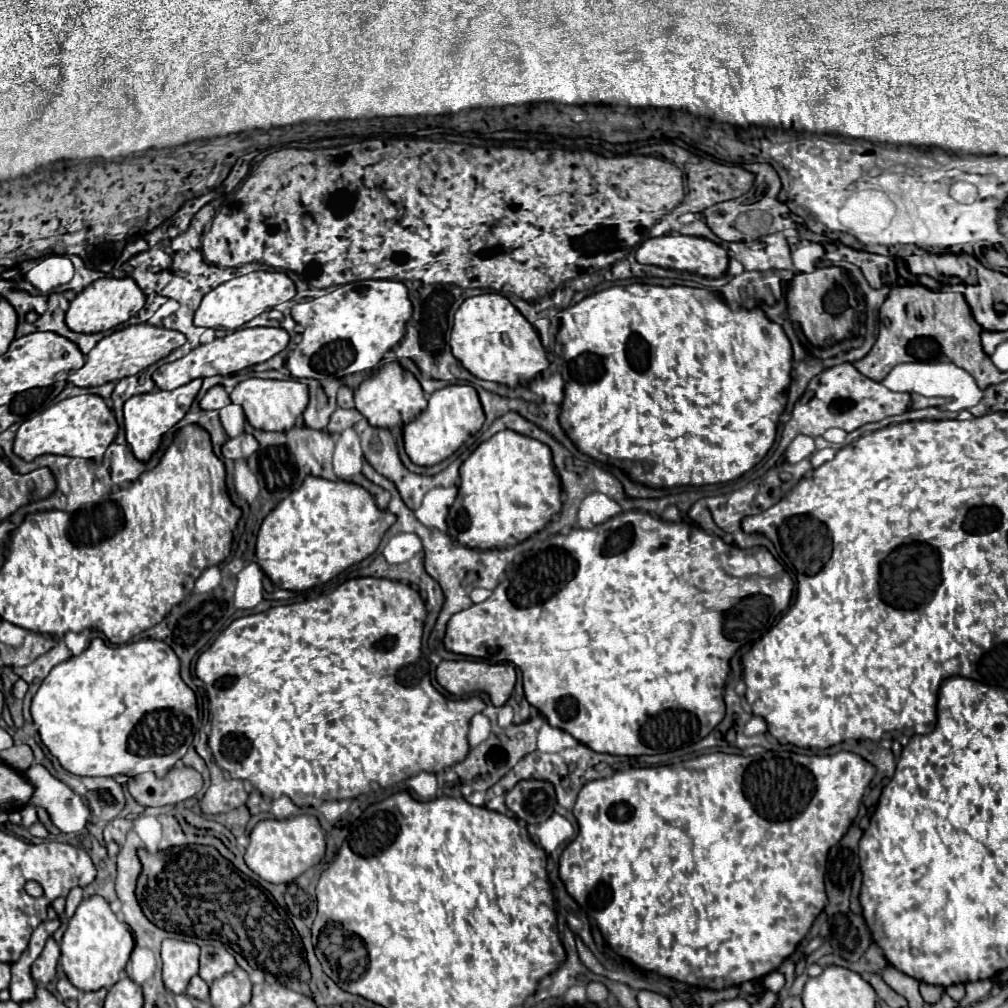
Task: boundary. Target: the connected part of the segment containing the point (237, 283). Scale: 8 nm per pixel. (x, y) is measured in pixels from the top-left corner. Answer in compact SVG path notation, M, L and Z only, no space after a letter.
M261 270L261 272L249 272L245 276L237 276L229 282L219 284L213 288L201 302L201 306L195 312L195 326L205 326L205 328L223 328L223 330L235 330L241 328L252 328L257 326L247 326L249 320L255 316L271 310L273 306L287 302L295 296L295 284L293 280L279 270Z

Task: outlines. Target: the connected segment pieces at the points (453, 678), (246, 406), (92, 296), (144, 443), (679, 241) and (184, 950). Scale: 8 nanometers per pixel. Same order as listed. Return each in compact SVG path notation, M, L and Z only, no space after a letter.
M441 660L437 682L455 696L487 692L495 706L503 706L513 692L513 664L487 664L479 660Z
M247 378L239 382L231 392L231 402L241 404L249 424L257 430L267 432L285 432L295 426L297 416L303 414L309 396L307 386L299 380L263 380L263 378Z
M129 276L127 278L99 278L75 296L75 300L71 302L67 310L65 322L73 332L85 332L85 334L105 332L105 330L117 328L119 324L127 322L143 306L145 306L145 294L133 278Z
M201 378L191 380L189 384L179 386L171 392L137 394L137 396L131 396L125 402L125 436L127 436L127 442L133 450L133 454L137 456L137 460L147 462L151 458L151 454L159 448L163 434L169 428L173 428L189 412L191 404L193 404L193 398L197 396L199 388L201 388Z
M667 234L667 236L659 236L659 238L647 238L637 248L635 256L637 256L639 264L653 264L653 266L661 266L661 268L697 272L697 274L709 276L709 278L723 276L727 272L727 264L729 264L729 254L719 244L705 240L705 238L683 236L683 234Z
M163 940L163 982L173 994L183 994L189 980L199 972L199 946L181 940Z

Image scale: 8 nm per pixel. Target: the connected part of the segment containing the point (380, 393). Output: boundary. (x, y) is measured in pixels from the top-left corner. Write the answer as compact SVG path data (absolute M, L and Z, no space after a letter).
M387 362L371 378L363 380L355 390L355 408L369 420L371 426L393 428L405 426L413 418L417 418L427 408L427 396L409 370L401 368L399 362Z

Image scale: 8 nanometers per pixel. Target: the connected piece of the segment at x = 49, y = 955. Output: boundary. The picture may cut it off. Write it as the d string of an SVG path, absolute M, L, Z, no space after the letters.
M53 936L47 940L41 956L33 962L31 966L31 976L41 982L41 984L49 984L55 978L55 968L59 962L59 944L53 940Z

